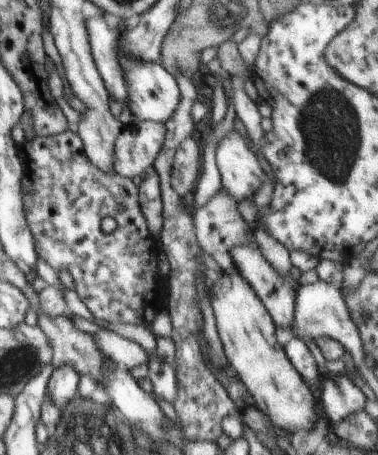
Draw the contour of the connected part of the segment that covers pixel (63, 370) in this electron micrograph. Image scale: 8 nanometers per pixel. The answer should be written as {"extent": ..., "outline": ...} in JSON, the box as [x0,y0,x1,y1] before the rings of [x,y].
{"extent":[47,364,80,409],"outline":[[[64,364],[60,368],[53,369],[47,390],[52,404],[61,409],[68,404],[68,401],[76,399],[78,396],[78,382],[80,382],[80,375],[72,366]]]}

